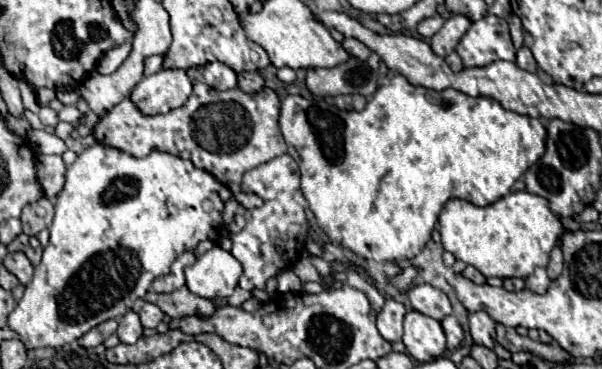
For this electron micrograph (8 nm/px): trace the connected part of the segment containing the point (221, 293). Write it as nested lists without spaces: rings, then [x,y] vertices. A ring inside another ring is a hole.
[[[214,245],[208,253],[200,255],[194,265],[186,267],[184,273],[186,285],[194,295],[214,299],[230,297],[234,293],[242,267],[232,253]]]

